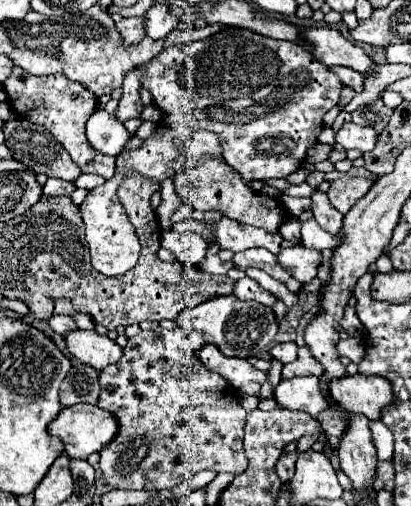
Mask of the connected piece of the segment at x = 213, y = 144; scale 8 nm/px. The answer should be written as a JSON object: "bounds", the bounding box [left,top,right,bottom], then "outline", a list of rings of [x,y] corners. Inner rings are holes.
{"bounds":[174,129,288,233],"outline":[[[206,129],[194,131],[192,137],[182,143],[178,153],[186,153],[188,155],[186,163],[192,165],[190,169],[174,177],[174,189],[184,203],[190,203],[198,211],[218,211],[224,217],[230,217],[238,223],[248,223],[268,233],[278,233],[278,227],[286,221],[286,215],[288,215],[284,205],[276,197],[252,191],[248,183],[244,183],[240,173],[234,167],[230,167],[224,159],[220,159],[222,141],[216,133]]]}

